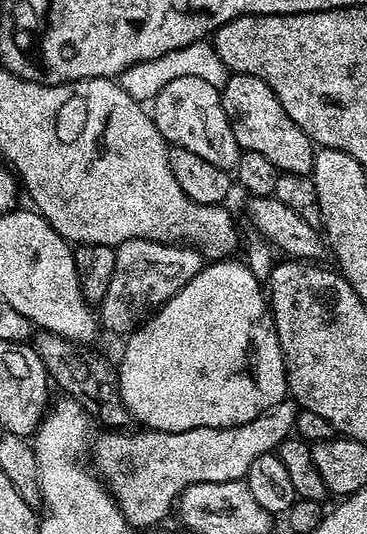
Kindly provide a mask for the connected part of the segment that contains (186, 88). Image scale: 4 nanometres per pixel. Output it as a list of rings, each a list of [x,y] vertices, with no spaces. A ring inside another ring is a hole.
[[[179,76],[179,80],[163,84],[161,91],[153,97],[151,113],[155,128],[170,147],[187,148],[187,152],[203,156],[203,160],[220,170],[232,171],[236,167],[242,149],[237,145],[235,132],[231,132],[227,112],[223,112],[220,89],[207,84],[207,80],[199,80],[199,76]]]

